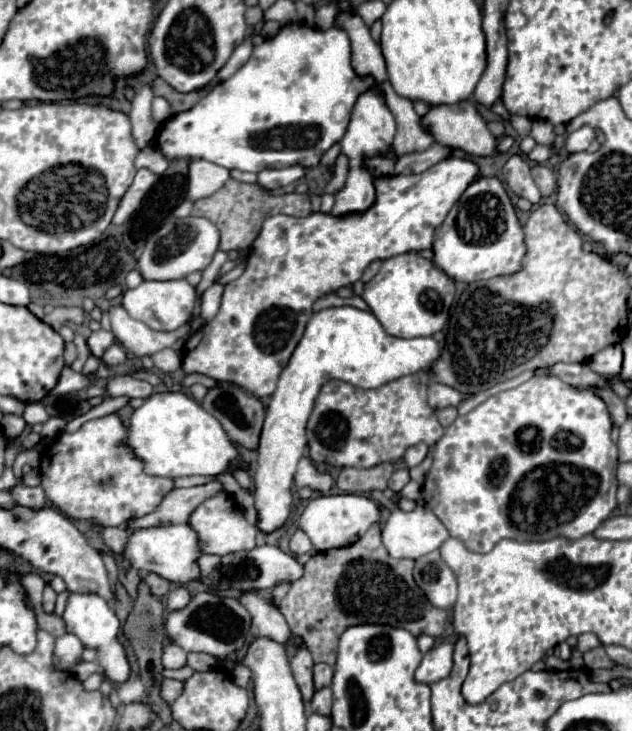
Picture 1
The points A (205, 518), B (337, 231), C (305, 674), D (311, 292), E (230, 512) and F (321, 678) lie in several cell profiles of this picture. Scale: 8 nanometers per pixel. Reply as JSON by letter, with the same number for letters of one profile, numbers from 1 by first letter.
{"A":1,"B":2,"C":3,"D":2,"E":1,"F":4}

